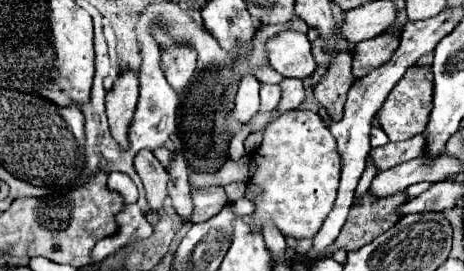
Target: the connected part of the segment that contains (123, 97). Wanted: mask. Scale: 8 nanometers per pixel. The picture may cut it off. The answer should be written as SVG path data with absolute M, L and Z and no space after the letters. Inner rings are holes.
M120 72L112 90L106 94L106 114L110 122L110 132L120 146L128 144L128 126L134 116L138 102L138 74Z

